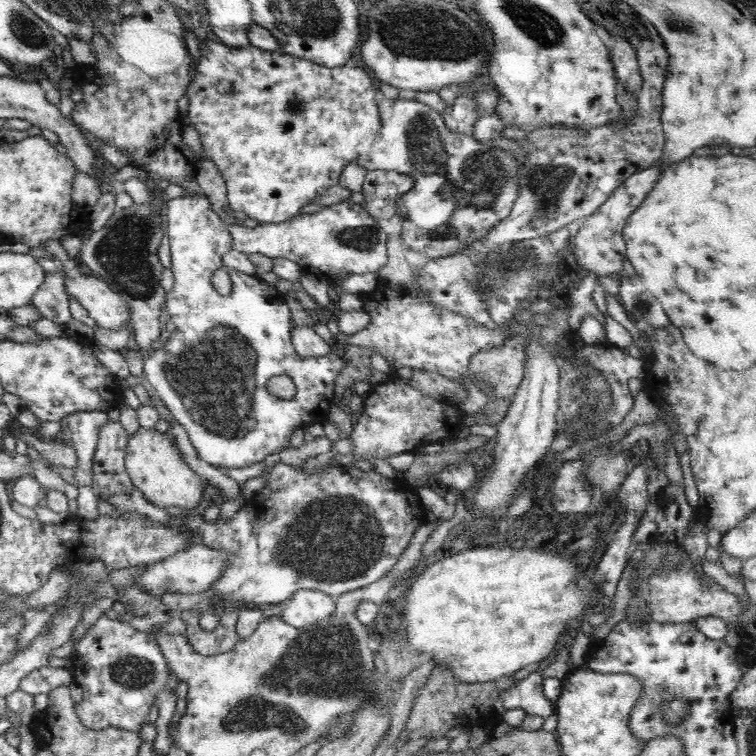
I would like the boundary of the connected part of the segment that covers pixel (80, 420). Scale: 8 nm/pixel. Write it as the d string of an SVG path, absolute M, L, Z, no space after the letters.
M82 411L67 416L67 426L70 429L71 445L81 457L81 483L90 484L92 481L91 460L98 440L100 430L108 422L107 411Z

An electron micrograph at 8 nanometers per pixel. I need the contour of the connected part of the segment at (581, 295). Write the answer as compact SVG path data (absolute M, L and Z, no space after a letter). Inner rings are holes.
M589 274L581 280L577 289L566 296L570 306L568 323L576 332L580 328L580 322L585 316L594 316L602 326L604 324L604 315L596 307L592 296L596 282L595 277Z

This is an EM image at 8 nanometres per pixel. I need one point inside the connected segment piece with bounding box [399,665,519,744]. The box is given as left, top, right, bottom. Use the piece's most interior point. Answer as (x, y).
(444, 701)

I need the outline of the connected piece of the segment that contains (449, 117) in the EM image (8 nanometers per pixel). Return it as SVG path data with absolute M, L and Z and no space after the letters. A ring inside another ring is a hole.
M458 96L452 106L448 104L444 108L444 112L441 115L446 126L451 131L472 136L478 112L479 108L474 103L474 99Z

